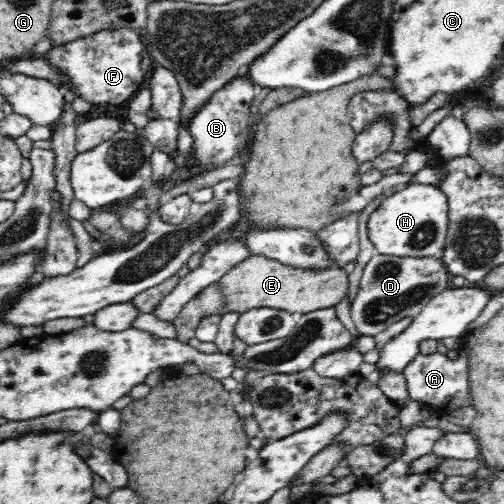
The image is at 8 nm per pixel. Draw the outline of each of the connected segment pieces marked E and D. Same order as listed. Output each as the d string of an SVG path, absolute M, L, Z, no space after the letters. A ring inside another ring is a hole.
M264 255L244 259L218 280L226 293L226 312L242 314L251 308L275 308L295 315L332 308L346 294L348 275L343 268L298 268Z
M374 255L362 268L356 296L351 302L351 319L357 332L376 336L404 316L415 317L431 298L448 288L452 276L440 258L395 258Z

